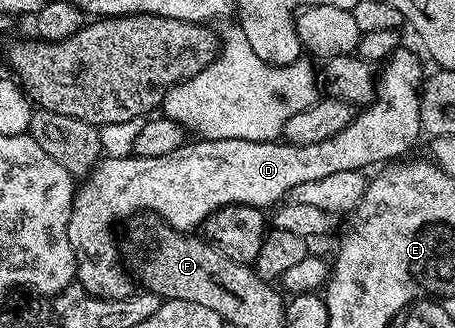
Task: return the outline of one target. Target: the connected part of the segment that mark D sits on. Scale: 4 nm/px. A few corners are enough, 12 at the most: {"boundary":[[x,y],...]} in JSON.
{"boundary":[[408,47],[323,143],[193,139],[102,156],[76,186],[76,284],[134,296],[116,221],[193,231],[299,183],[401,159],[423,133]]}

